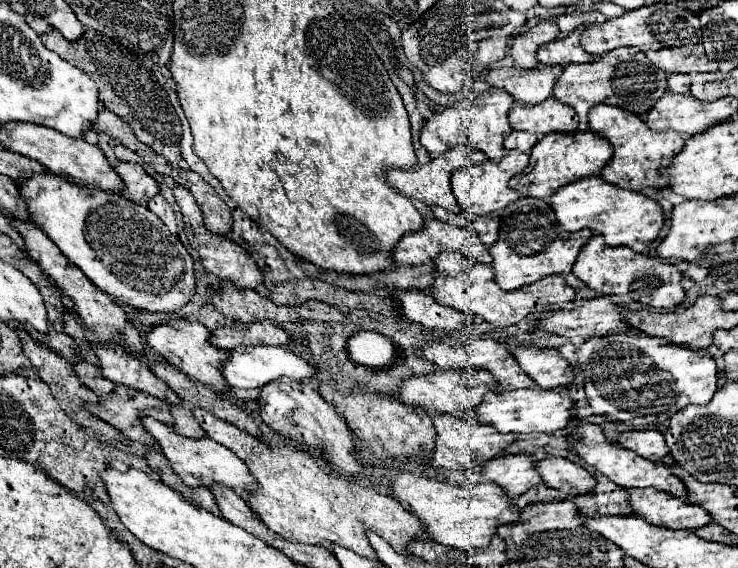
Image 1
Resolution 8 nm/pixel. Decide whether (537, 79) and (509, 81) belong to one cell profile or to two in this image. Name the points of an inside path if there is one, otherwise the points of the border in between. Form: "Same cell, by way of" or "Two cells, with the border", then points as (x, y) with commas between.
Same cell, by way of (523, 80)

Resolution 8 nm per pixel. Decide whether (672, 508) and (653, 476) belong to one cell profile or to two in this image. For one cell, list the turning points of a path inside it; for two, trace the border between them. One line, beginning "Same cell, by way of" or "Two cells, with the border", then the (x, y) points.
Two cells, with the border (628, 490), (645, 490), (646, 488), (652, 487), (654, 488), (654, 490), (664, 491), (666, 494), (673, 495), (674, 498), (685, 499)

